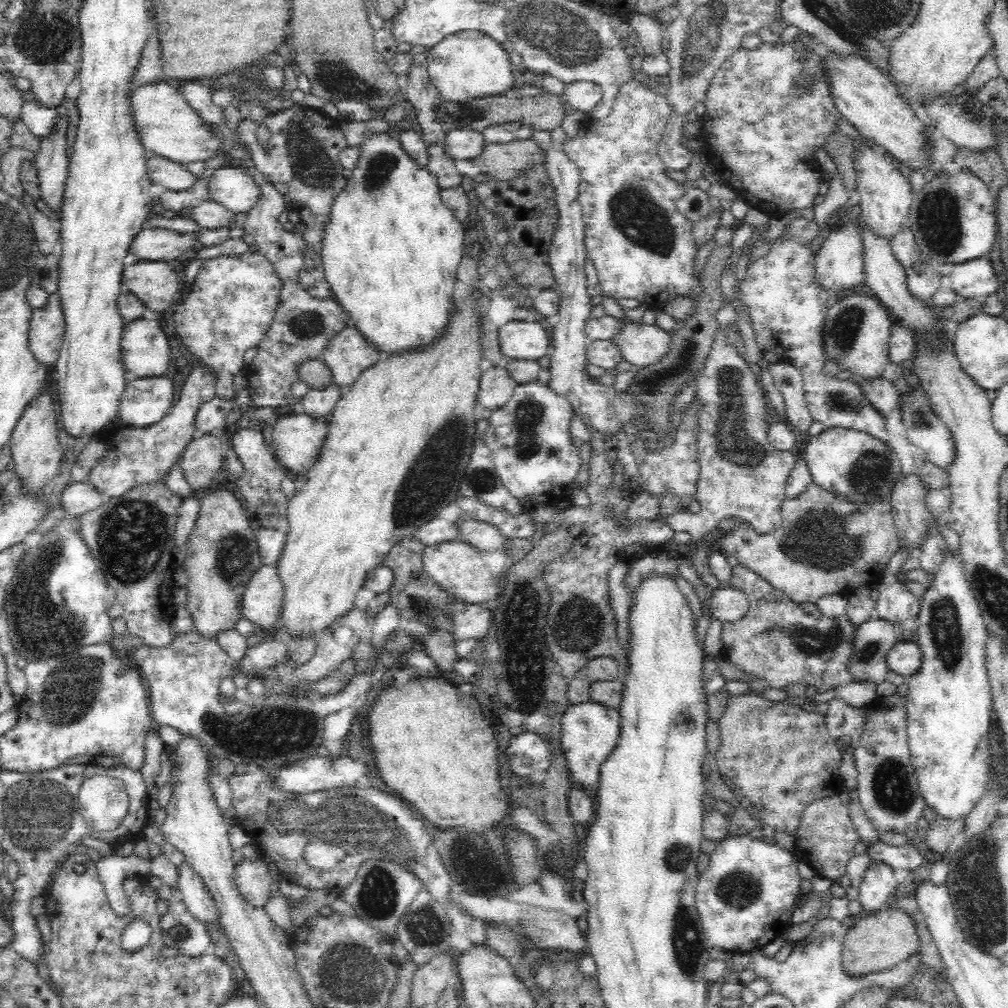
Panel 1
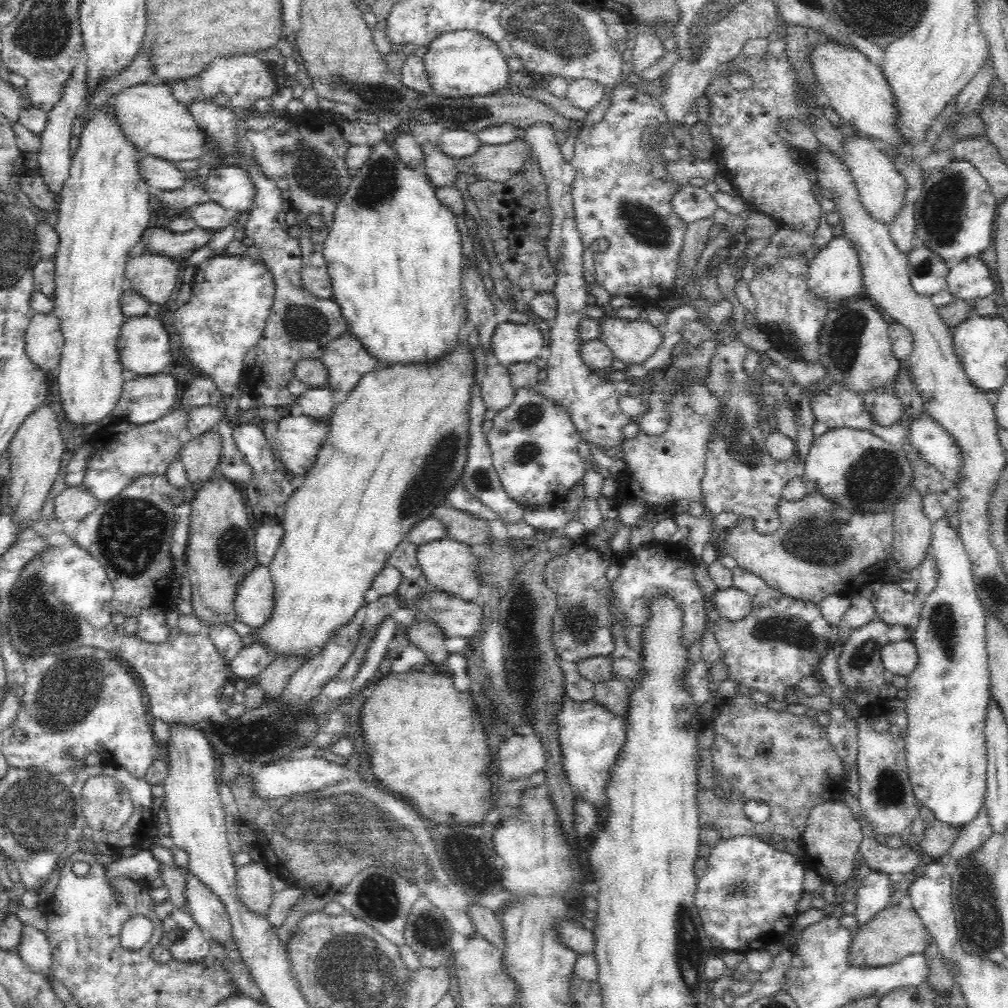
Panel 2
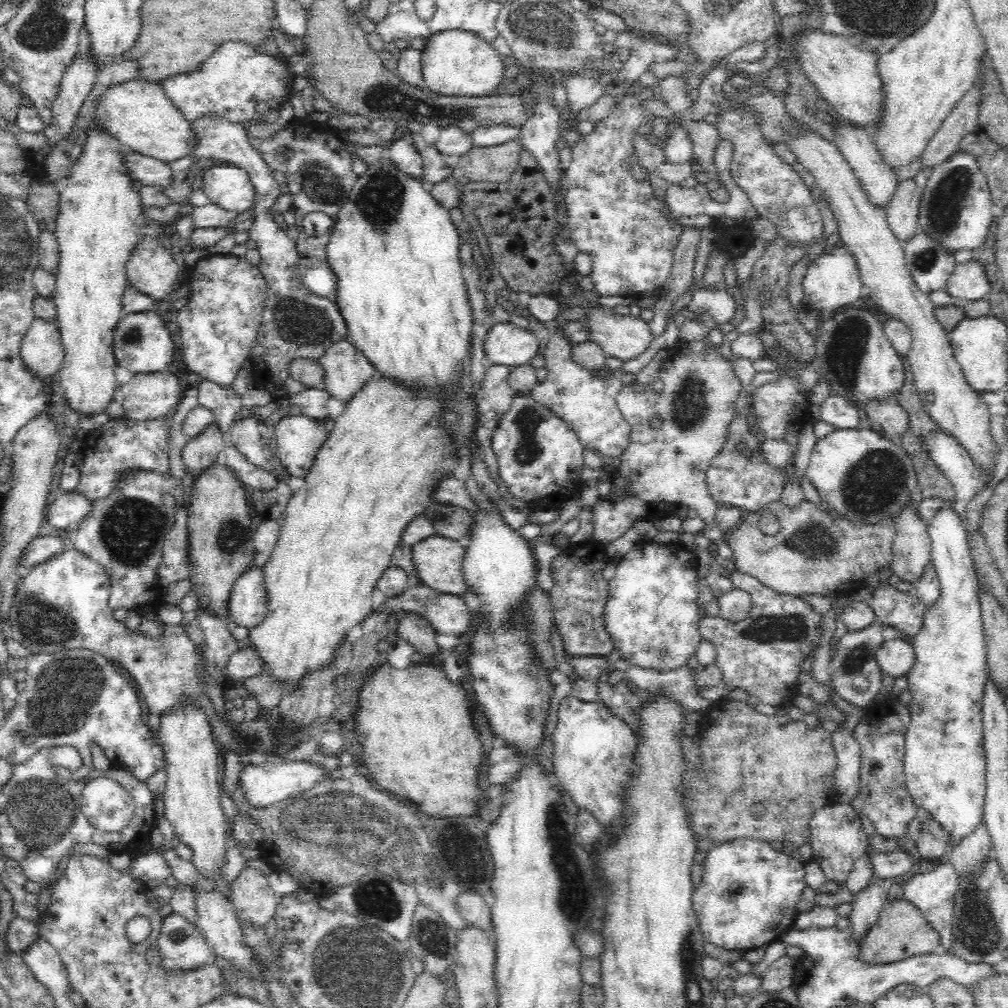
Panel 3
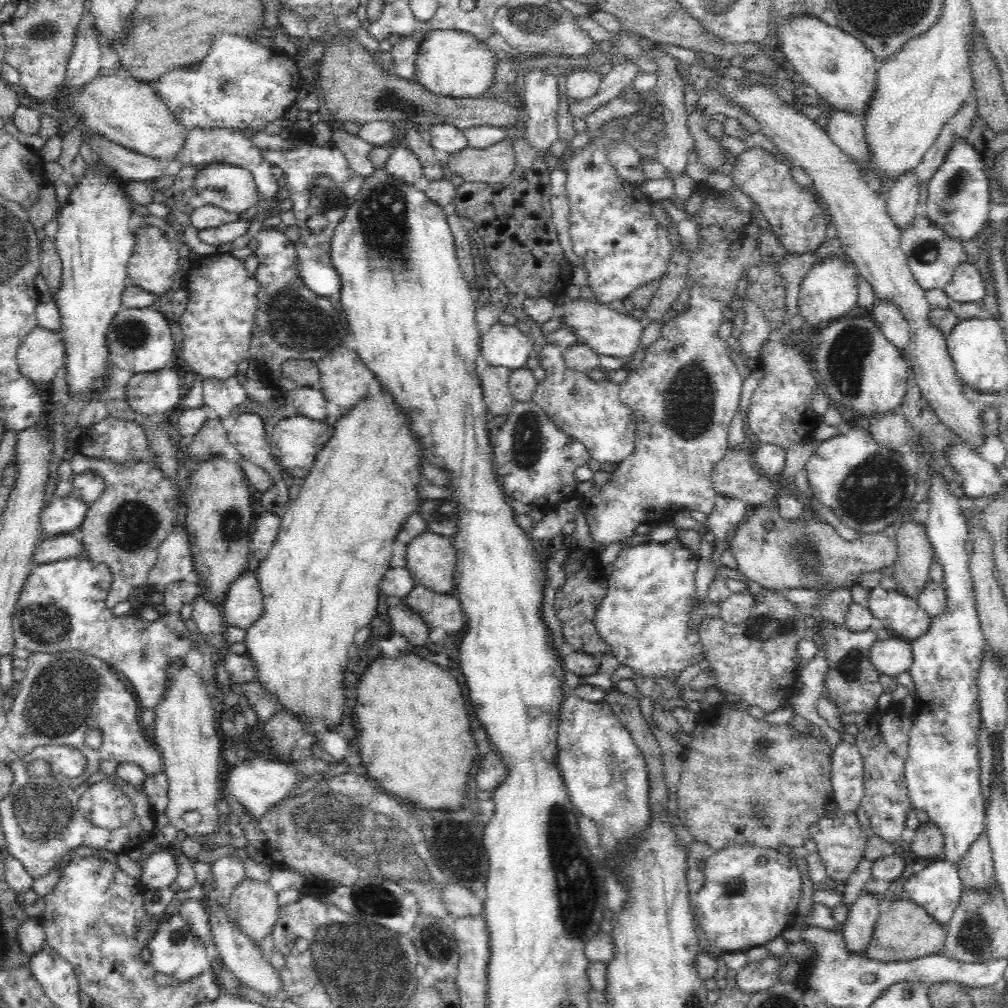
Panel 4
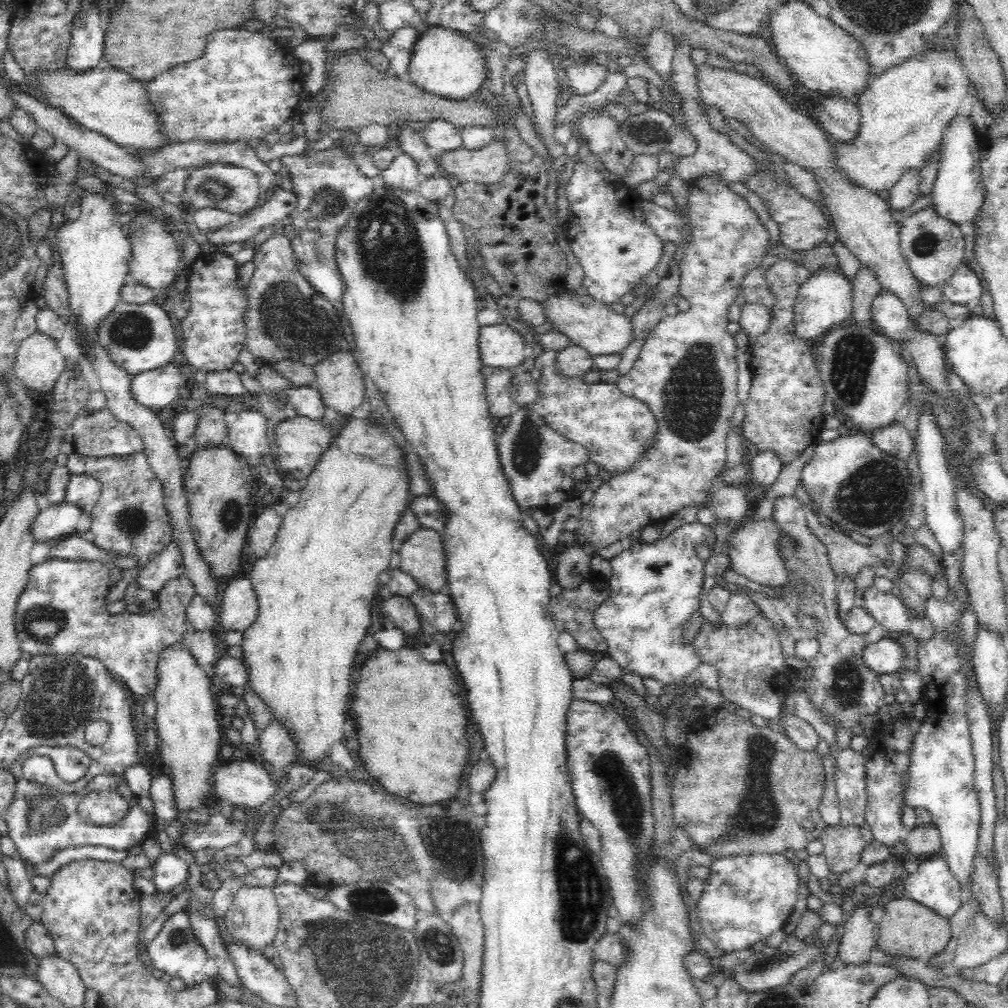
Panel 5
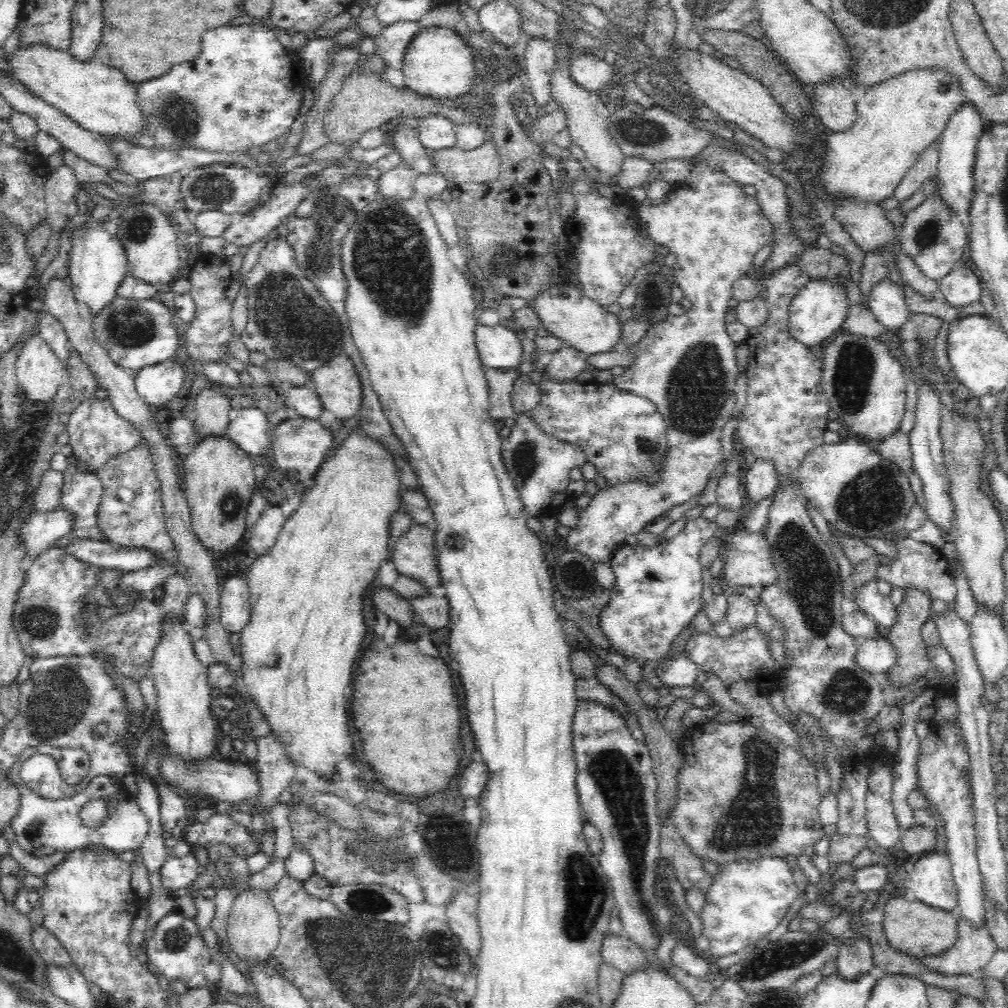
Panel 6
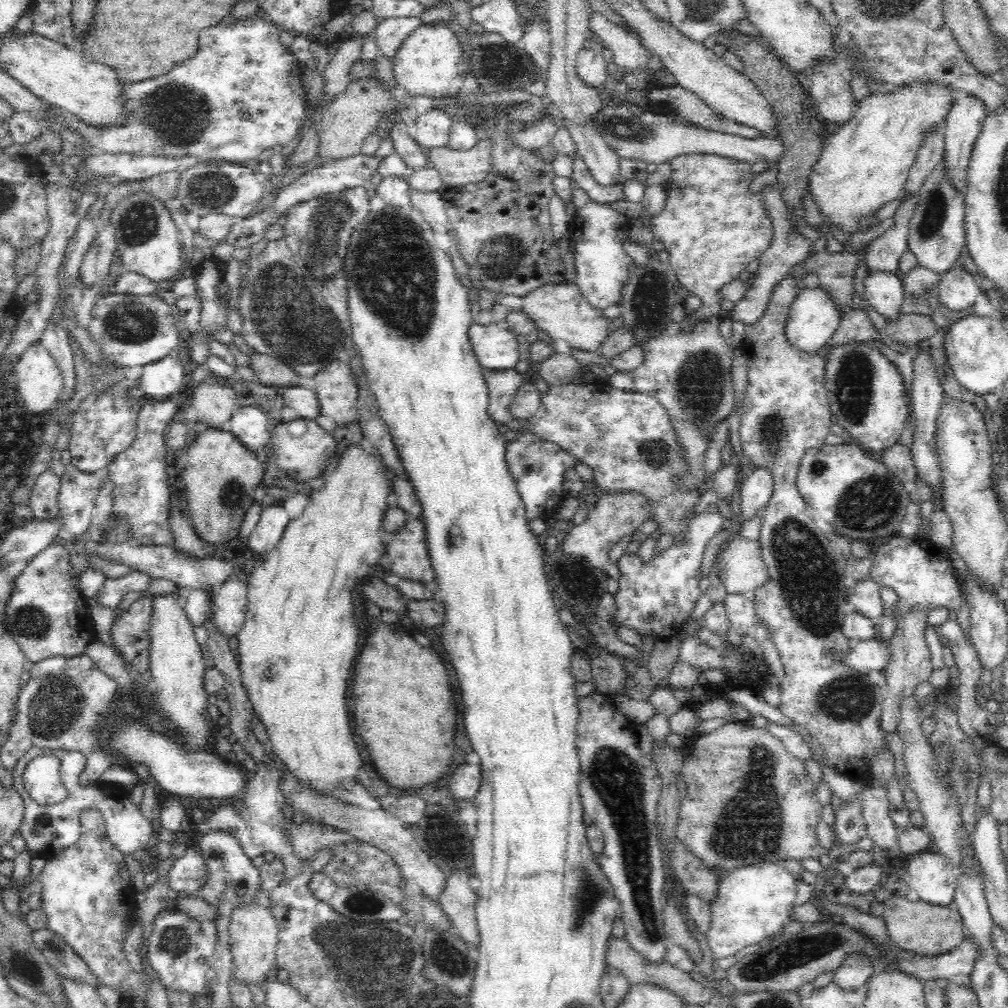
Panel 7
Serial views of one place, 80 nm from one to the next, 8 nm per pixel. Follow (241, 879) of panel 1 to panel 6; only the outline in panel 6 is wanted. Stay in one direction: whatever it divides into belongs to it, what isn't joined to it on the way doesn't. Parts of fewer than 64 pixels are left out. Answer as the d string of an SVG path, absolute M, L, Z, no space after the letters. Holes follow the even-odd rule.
M252 890L241 892L233 903L228 920L228 938L231 951L249 966L268 964L272 959L274 949L279 943L280 923L276 909L270 901L269 893L264 890Z

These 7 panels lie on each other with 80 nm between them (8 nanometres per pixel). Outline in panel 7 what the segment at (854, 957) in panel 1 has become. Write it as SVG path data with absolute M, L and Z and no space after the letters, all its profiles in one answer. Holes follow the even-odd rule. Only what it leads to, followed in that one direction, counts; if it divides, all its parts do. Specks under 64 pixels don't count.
M904 896L886 902L883 918L891 941L902 950L915 952L920 957L938 956L950 952L962 944L966 930L957 910L924 901L910 901Z

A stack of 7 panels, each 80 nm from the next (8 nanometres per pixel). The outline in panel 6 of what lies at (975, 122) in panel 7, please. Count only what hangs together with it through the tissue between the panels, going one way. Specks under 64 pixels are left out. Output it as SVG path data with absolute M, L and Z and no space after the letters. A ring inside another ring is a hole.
M963 102L963 106L958 108L950 118L939 136L939 164L937 168L938 178L937 186L945 203L954 211L968 212L974 196L974 187L972 187L973 171L975 168L974 156L976 146L980 136L985 130L985 120L978 112L978 109L970 102Z

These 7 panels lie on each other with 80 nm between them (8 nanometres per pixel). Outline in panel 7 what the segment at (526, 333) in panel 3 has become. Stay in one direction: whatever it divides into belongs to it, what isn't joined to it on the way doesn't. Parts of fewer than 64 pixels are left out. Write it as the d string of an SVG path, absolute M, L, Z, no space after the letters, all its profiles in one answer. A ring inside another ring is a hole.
M502 318L486 326L470 325L468 341L481 367L505 371L513 369L518 362L518 341Z

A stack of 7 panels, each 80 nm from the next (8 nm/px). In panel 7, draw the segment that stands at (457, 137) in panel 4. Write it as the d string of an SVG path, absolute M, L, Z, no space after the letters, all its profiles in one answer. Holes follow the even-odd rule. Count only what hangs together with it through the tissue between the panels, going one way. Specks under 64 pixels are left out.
M435 106L426 114L418 115L415 124L416 134L413 138L427 150L438 146L446 146L448 130L453 121L440 107Z

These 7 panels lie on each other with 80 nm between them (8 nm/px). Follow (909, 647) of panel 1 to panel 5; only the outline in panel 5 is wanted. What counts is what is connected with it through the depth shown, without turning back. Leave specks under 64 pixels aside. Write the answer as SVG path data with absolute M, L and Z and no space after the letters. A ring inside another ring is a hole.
M885 636L879 642L865 645L862 659L866 667L876 674L892 674L904 661L904 652L892 636Z

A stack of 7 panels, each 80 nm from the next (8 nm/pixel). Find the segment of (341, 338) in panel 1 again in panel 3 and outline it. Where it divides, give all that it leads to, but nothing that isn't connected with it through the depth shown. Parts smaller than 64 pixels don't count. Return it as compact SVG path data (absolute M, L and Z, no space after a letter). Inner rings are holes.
M334 343L317 360L324 371L324 390L346 405L376 374L372 363L352 343Z

